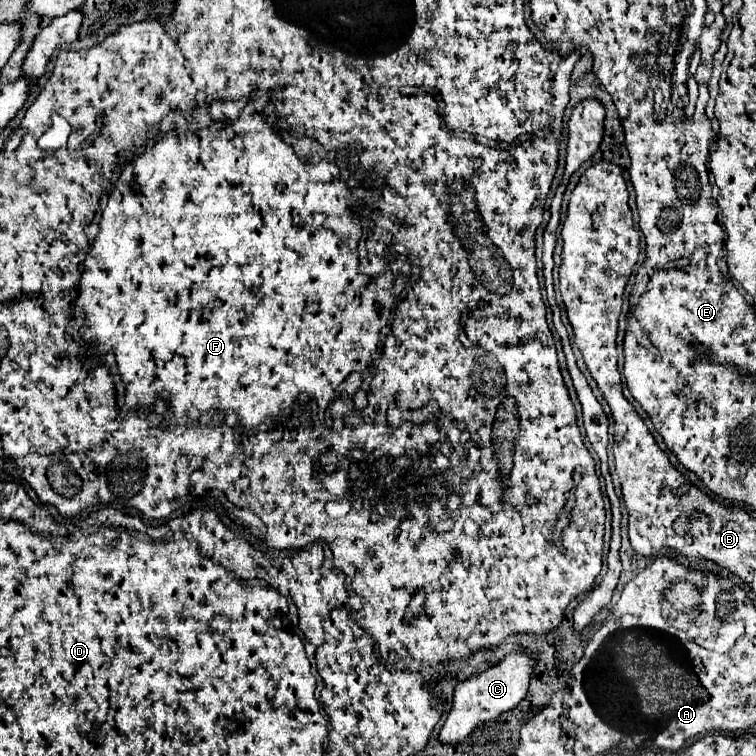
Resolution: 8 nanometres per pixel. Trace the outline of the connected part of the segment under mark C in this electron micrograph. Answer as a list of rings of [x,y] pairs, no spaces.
[[[512,652],[492,668],[486,668],[484,672],[474,674],[468,680],[460,682],[454,690],[452,710],[448,712],[448,718],[440,730],[440,740],[446,744],[458,744],[482,722],[490,718],[498,718],[500,714],[516,708],[528,692],[528,682],[534,668],[536,668],[536,660],[528,652]]]

